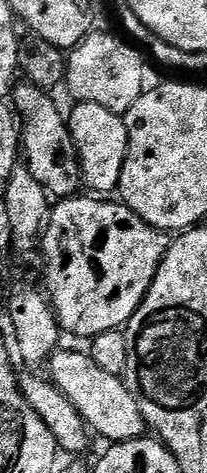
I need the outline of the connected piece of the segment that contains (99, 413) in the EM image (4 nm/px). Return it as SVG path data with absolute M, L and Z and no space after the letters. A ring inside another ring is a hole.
M59 350L48 361L49 379L76 406L86 422L86 427L95 437L103 436L106 442L137 440L147 435L146 419L142 416L136 398L126 388L126 381L121 376L108 374L100 370L96 362L85 351L65 352Z

